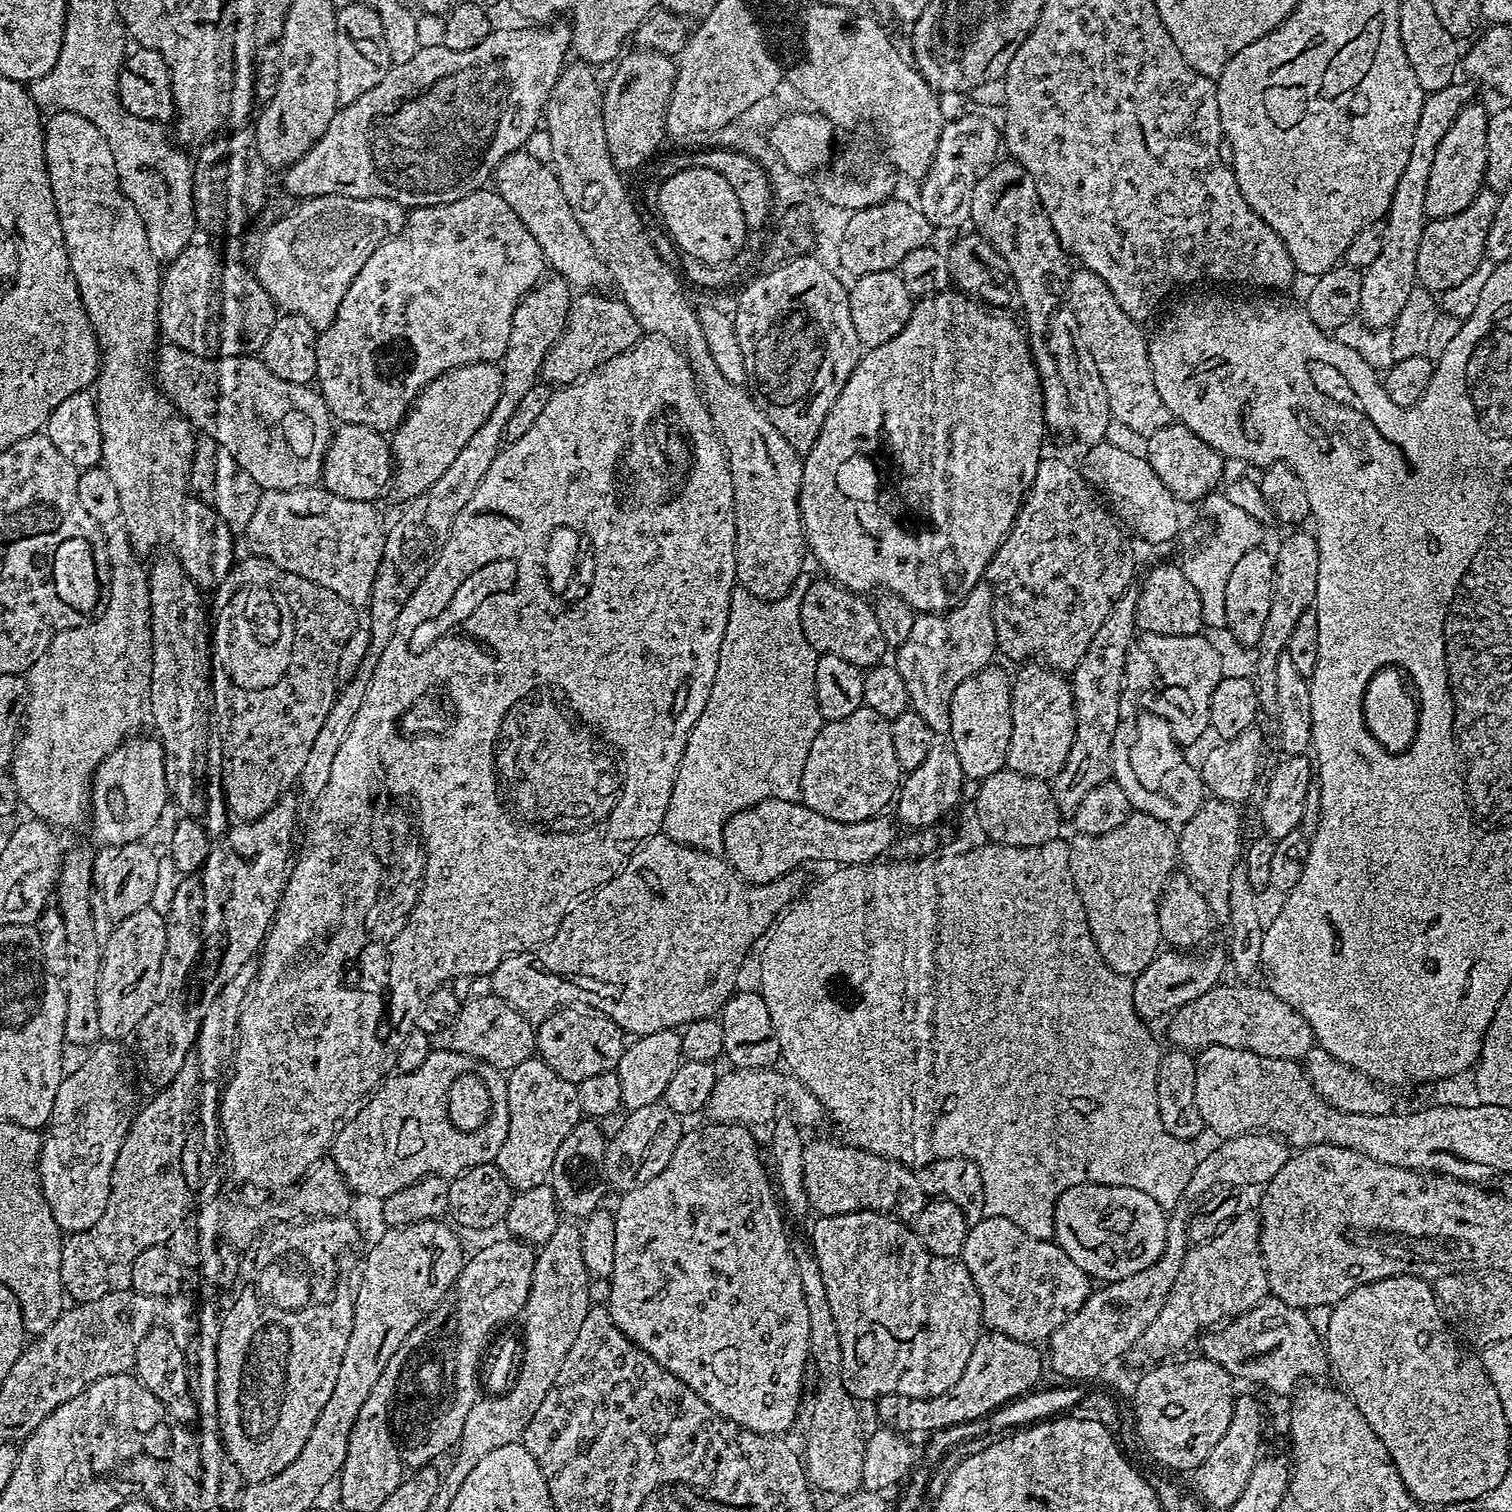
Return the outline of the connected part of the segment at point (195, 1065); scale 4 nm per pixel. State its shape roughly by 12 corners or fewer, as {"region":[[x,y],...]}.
{"region":[[250,962],[174,1082],[132,1118],[94,1235],[109,1265],[167,1244],[220,1188],[220,1094]]}

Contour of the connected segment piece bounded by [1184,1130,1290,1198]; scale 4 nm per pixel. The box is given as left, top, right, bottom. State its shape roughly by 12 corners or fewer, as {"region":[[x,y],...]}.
{"region":[[1263,1130],[1197,1159],[1185,1197],[1269,1184],[1289,1145]]}

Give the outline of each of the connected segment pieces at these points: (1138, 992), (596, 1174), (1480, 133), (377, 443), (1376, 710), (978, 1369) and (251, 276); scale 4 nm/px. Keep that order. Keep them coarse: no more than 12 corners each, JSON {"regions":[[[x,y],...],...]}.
{"regions":[[[1160,950],[1132,980],[1145,1022],[1221,983],[1223,951]],[[580,1119],[562,1138],[550,1183],[565,1217],[588,1216],[606,1193],[607,1145]],[[1461,107],[1436,147],[1425,217],[1466,210],[1485,187],[1490,112]],[[340,424],[322,486],[379,501],[394,480],[392,445],[370,426]],[[1371,668],[1360,728],[1400,760],[1424,728],[1424,693],[1410,672]],[[981,1331],[958,1382],[881,1396],[885,1429],[931,1434],[988,1417],[1041,1383],[1036,1344]],[[199,242],[160,277],[163,339],[259,353],[278,309],[251,267]]]}

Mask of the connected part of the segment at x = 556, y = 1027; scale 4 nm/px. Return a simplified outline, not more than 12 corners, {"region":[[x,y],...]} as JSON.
{"region":[[557,1007],[536,1050],[575,1085],[615,1072],[626,1033],[610,1017]]}

